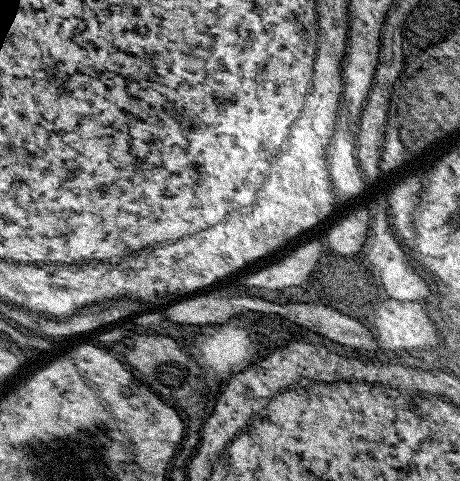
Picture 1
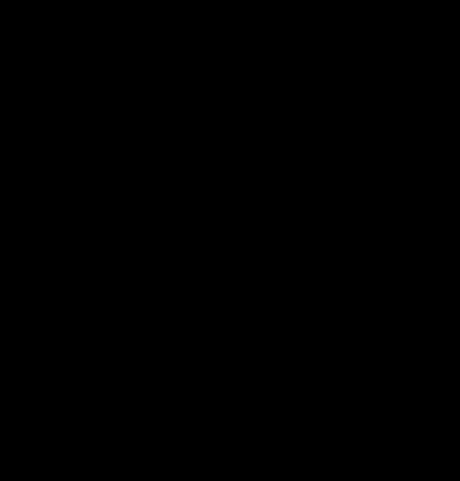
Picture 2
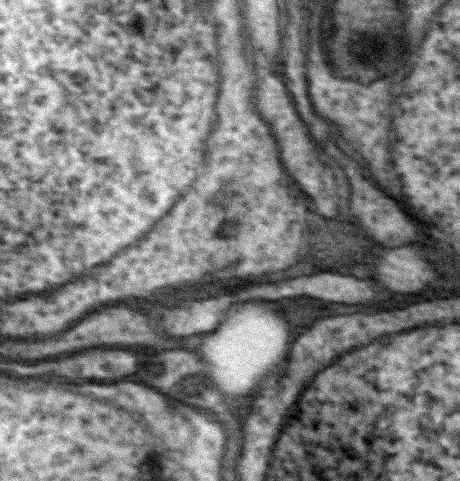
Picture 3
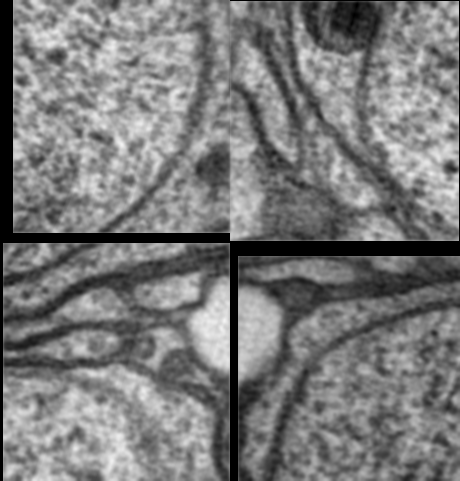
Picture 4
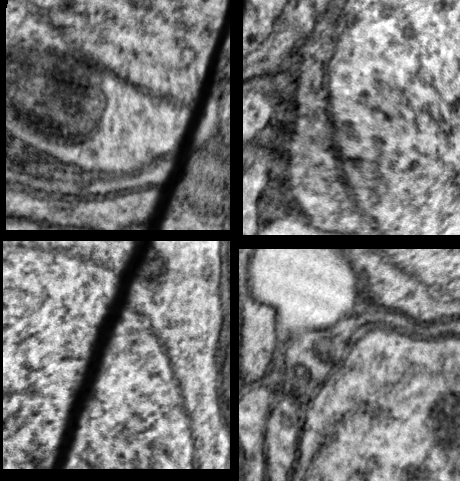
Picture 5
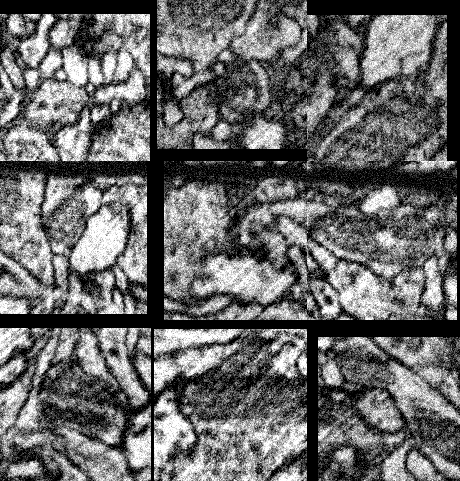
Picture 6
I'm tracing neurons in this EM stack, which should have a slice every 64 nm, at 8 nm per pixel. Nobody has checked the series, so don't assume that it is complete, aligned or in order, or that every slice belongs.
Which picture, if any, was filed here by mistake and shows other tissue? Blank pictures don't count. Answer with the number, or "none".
6

